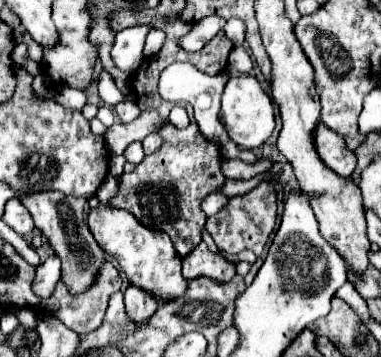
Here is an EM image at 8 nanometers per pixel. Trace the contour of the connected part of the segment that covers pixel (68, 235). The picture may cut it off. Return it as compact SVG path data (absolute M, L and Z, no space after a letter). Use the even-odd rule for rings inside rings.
M38 192L38 194L24 194L20 200L28 212L34 218L34 226L48 238L50 246L62 260L62 278L68 288L82 292L94 282L94 274L98 272L104 252L96 244L94 236L90 234L88 226L82 218L82 206L86 204L86 198L78 196L66 196L62 192Z

